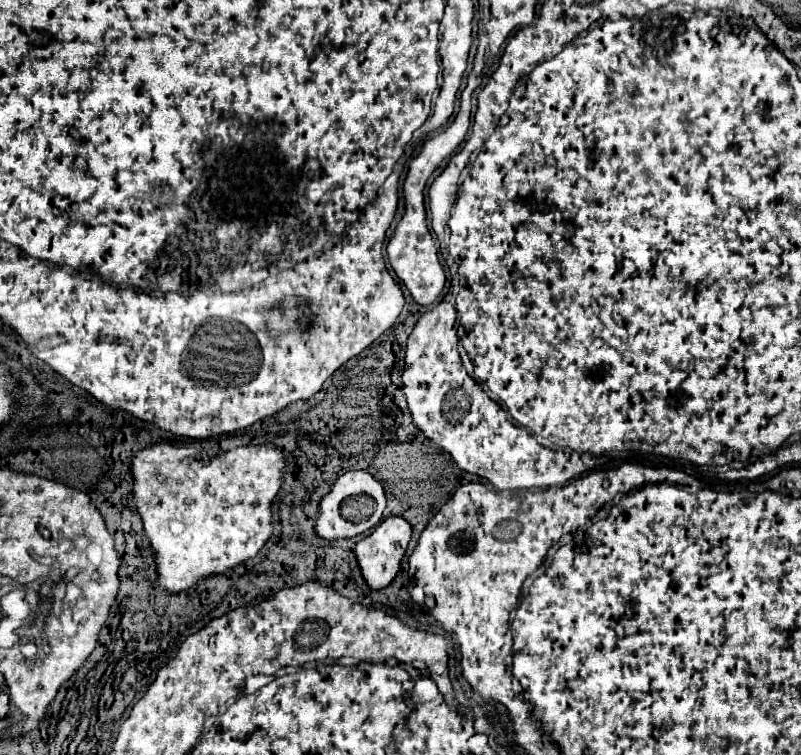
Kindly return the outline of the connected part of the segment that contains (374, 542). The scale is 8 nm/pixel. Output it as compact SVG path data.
M388 517L368 537L364 537L356 545L358 565L362 569L362 575L364 575L366 583L370 585L370 589L384 589L386 585L392 583L392 579L396 577L396 573L400 571L402 557L406 553L406 547L410 543L410 539L412 539L412 525L406 519Z

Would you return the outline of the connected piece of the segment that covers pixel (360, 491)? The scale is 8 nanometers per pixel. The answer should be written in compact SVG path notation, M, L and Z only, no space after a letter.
M348 471L344 473L332 487L332 491L320 501L320 517L314 525L316 533L322 539L350 539L374 529L384 513L386 495L384 487L378 479L374 479L368 471Z

